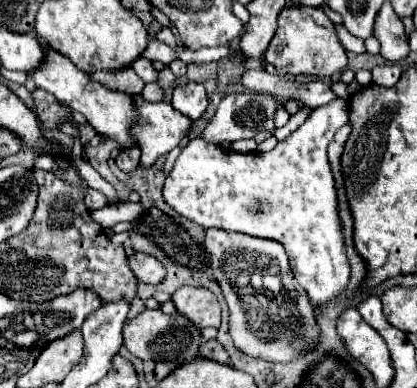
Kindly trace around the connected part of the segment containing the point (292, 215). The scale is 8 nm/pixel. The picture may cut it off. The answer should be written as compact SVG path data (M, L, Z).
M339 99L321 109L313 109L297 131L293 131L287 139L279 141L275 149L267 153L237 153L233 149L221 149L213 143L207 143L203 137L191 139L177 157L163 187L165 201L179 215L207 229L219 227L225 231L239 231L253 237L269 237L281 241L289 255L293 275L307 291L309 299L317 309L327 305L333 297L341 295L347 289L351 277L351 267L343 241L343 225L339 217L335 179L327 159L327 145L333 139L335 131L341 125L349 123L349 111L345 105L347 103Z

